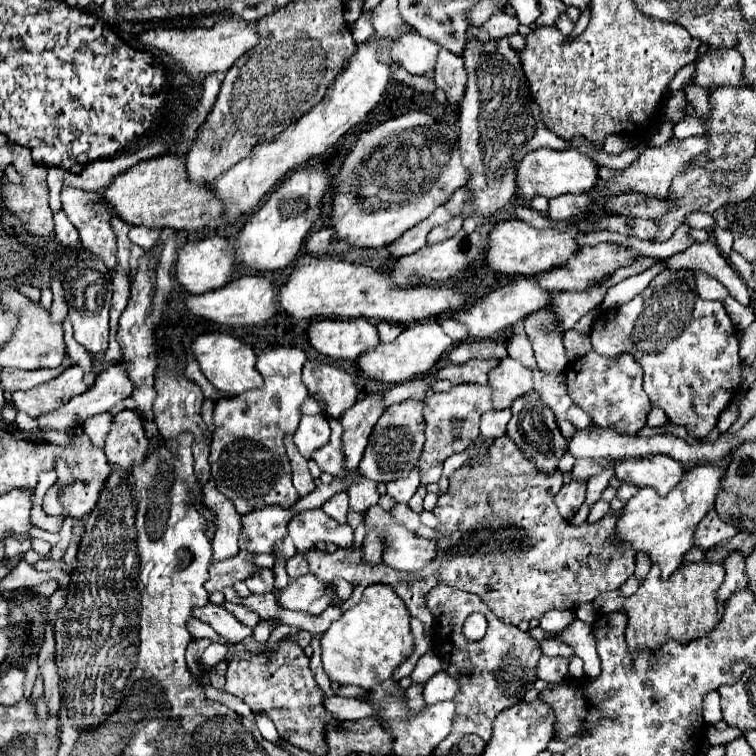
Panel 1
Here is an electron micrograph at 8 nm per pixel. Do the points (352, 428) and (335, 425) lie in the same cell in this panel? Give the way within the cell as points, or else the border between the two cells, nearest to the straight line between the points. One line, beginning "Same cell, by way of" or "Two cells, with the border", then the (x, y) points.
Two cells, with the border (340, 419), (343, 427), (343, 433), (341, 436), (343, 457), (342, 467), (344, 467), (344, 469), (347, 472), (358, 471)

